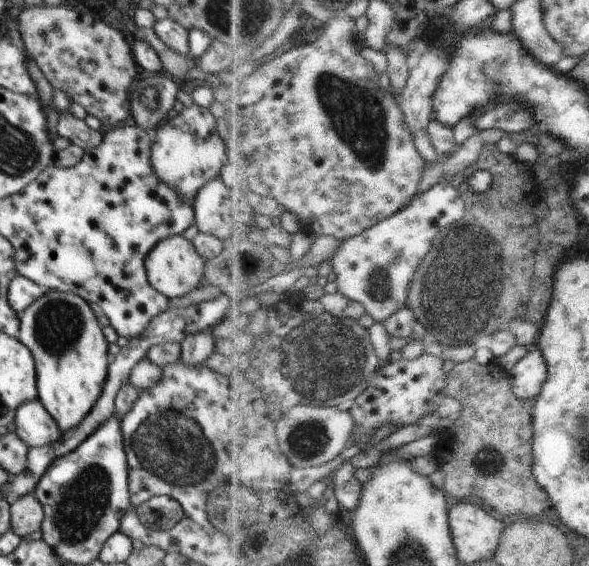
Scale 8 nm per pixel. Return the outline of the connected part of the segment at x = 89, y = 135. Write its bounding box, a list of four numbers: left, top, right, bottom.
[56,109,104,150]

